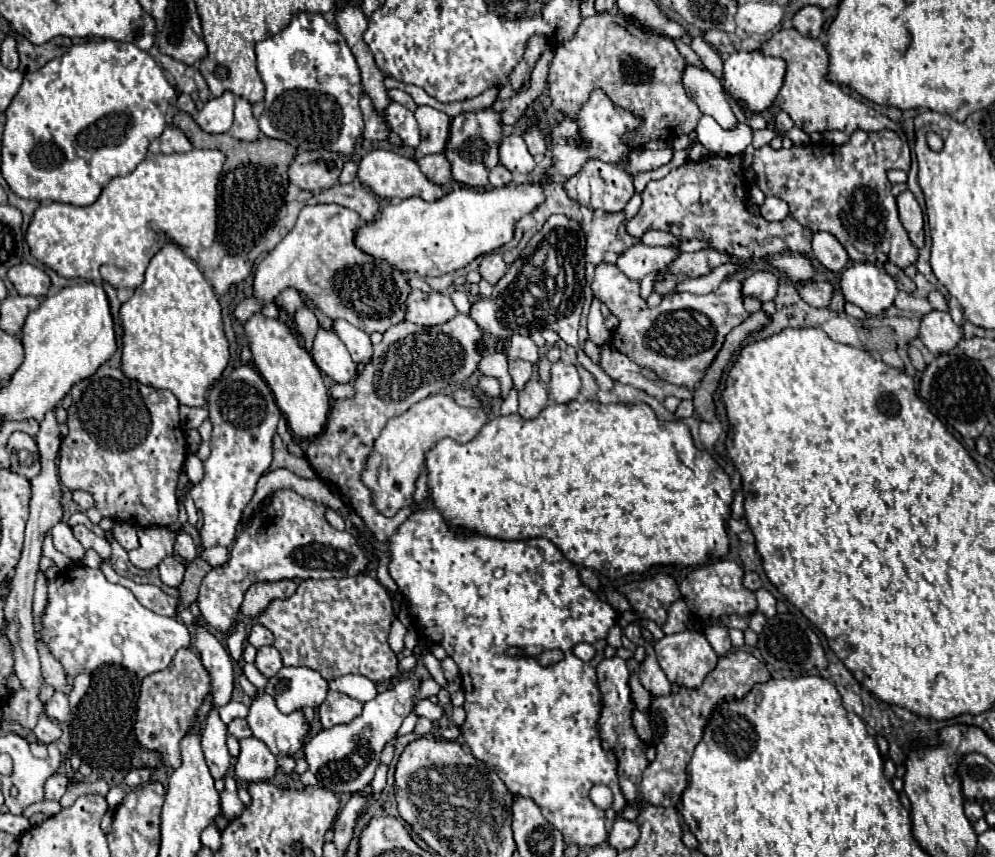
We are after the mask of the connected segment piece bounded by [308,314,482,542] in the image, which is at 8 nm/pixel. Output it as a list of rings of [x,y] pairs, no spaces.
[[[458,314],[456,318],[430,328],[412,324],[408,320],[390,326],[384,332],[382,342],[374,346],[374,354],[364,372],[354,382],[356,394],[348,400],[334,402],[330,420],[326,422],[326,432],[308,446],[308,462],[316,470],[318,478],[366,522],[380,542],[386,542],[412,514],[414,506],[426,500],[428,484],[426,472],[420,472],[416,478],[412,504],[400,508],[392,518],[380,514],[374,506],[372,490],[362,482],[362,472],[366,468],[374,440],[392,416],[404,414],[412,404],[424,400],[430,394],[468,380],[478,370],[482,360],[482,356],[478,356],[478,348],[474,348],[474,340],[478,340],[478,326],[466,314]]]

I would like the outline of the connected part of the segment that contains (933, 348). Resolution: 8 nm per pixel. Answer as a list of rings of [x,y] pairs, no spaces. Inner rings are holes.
[[[932,310],[922,318],[920,340],[934,356],[954,350],[962,336],[964,336],[962,328],[950,318],[948,312]]]

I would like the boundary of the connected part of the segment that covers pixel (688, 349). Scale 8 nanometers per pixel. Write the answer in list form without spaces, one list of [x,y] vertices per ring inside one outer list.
[[[602,262],[600,266],[596,266],[592,292],[610,308],[614,316],[620,318],[620,324],[612,332],[610,346],[628,356],[638,366],[650,368],[662,380],[694,390],[698,386],[698,380],[702,380],[702,372],[718,354],[724,336],[748,318],[748,312],[742,304],[740,282],[736,278],[726,278],[720,288],[704,296],[678,292],[666,296],[652,310],[640,298],[638,288],[640,284],[626,280],[626,276],[618,272],[616,264]]]

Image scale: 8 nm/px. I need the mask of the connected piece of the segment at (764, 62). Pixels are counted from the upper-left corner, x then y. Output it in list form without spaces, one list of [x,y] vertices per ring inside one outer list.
[[[734,52],[724,60],[724,90],[734,98],[746,104],[746,108],[754,114],[764,112],[776,100],[776,94],[782,86],[786,72],[786,64],[780,58],[764,56],[760,52]]]

